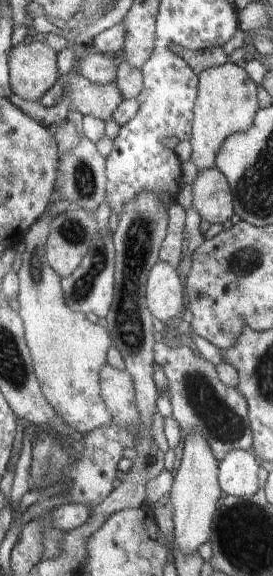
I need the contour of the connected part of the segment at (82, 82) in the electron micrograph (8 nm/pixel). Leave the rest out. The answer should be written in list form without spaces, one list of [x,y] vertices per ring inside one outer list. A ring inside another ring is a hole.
[[[67,76],[63,84],[64,94],[71,100],[73,109],[83,115],[91,115],[104,123],[111,119],[117,106],[123,102],[123,94],[115,84],[95,84],[84,76]]]

